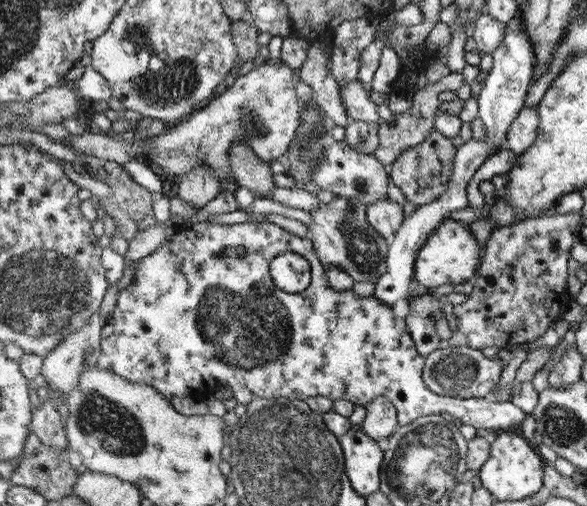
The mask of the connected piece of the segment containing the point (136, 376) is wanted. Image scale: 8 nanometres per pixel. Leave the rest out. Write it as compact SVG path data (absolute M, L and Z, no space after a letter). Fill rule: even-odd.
M200 219L198 223L183 231L176 232L171 240L164 243L151 254L137 262L134 266L136 274L131 285L121 291L119 297L119 305L108 320L103 332L103 349L102 356L99 358L97 366L100 368L109 368L117 372L120 376L125 376L134 383L146 383L153 385L166 398L176 398L187 395L200 395L205 388L222 388L228 387L232 389L233 397L239 404L248 405L250 402L258 398L274 399L275 397L285 397L288 399L297 399L306 401L310 397L322 396L333 402L339 399L348 400L358 406L366 406L372 403L378 396L388 397L397 408L397 420L401 427L413 423L421 417L440 415L442 412L449 412L454 419L460 419L463 425L474 426L476 429L492 429L494 432L510 431L513 425L520 428L523 422L528 418L529 414L522 412L518 406L514 406L512 402L495 402L490 397L460 399L451 397L442 397L434 393L429 386L426 385L423 377L423 368L425 366L425 357L417 351L417 345L408 329L408 324L403 318L396 318L392 313L392 308L378 297L360 296L352 289L338 292L329 284L328 275L323 265L324 262L317 256L313 248L313 241L307 237L299 237L295 233L282 228L280 225L270 224L268 221L263 222L245 222L236 224L220 224L209 223L205 219ZM285 252L296 252L303 256L312 268L312 287L290 294L277 288L270 274L270 263L274 258L284 254Z

